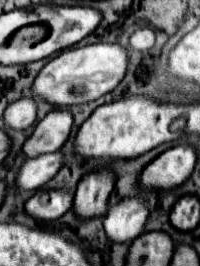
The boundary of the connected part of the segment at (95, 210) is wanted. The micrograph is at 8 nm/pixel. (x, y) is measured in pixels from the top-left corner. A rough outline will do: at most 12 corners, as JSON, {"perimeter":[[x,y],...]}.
{"perimeter":[[88,174],[74,194],[82,220],[106,216],[114,174]]}

